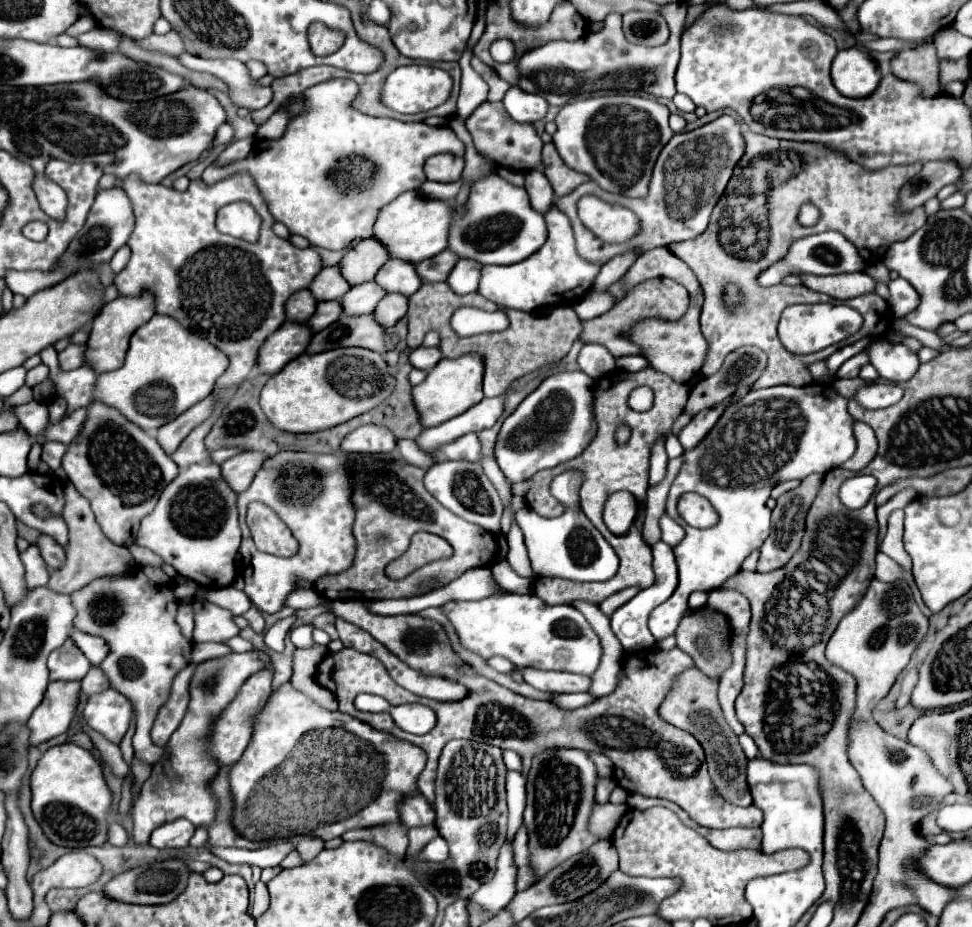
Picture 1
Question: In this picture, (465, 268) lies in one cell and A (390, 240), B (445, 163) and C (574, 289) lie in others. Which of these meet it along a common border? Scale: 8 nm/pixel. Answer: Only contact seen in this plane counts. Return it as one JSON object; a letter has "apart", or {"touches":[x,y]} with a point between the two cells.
{"A":"apart","B":"apart","C":{"touches":[479,277]}}

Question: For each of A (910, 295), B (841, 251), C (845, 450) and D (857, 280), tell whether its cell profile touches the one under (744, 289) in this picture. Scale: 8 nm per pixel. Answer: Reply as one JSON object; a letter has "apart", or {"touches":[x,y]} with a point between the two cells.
{"A":{"touches":[890,309]},"B":{"touches":[805,236]},"C":{"touches":[784,384]},"D":{"touches":[833,297]}}

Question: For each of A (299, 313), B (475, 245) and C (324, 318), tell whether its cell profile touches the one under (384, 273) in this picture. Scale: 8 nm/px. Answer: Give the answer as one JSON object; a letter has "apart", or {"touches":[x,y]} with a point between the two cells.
{"A":"apart","B":"apart","C":"apart"}

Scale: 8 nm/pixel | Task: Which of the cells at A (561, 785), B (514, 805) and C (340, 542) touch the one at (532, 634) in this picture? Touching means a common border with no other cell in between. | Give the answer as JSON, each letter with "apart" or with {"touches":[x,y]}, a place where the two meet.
{"A":"apart","B":"apart","C":"apart"}

